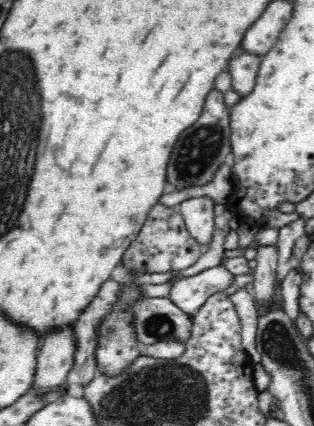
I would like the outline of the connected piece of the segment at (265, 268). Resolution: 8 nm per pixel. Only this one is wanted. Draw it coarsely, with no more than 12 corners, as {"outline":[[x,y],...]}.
{"outline":[[278,248],[257,249],[253,271],[255,304],[260,314],[276,301]]}

